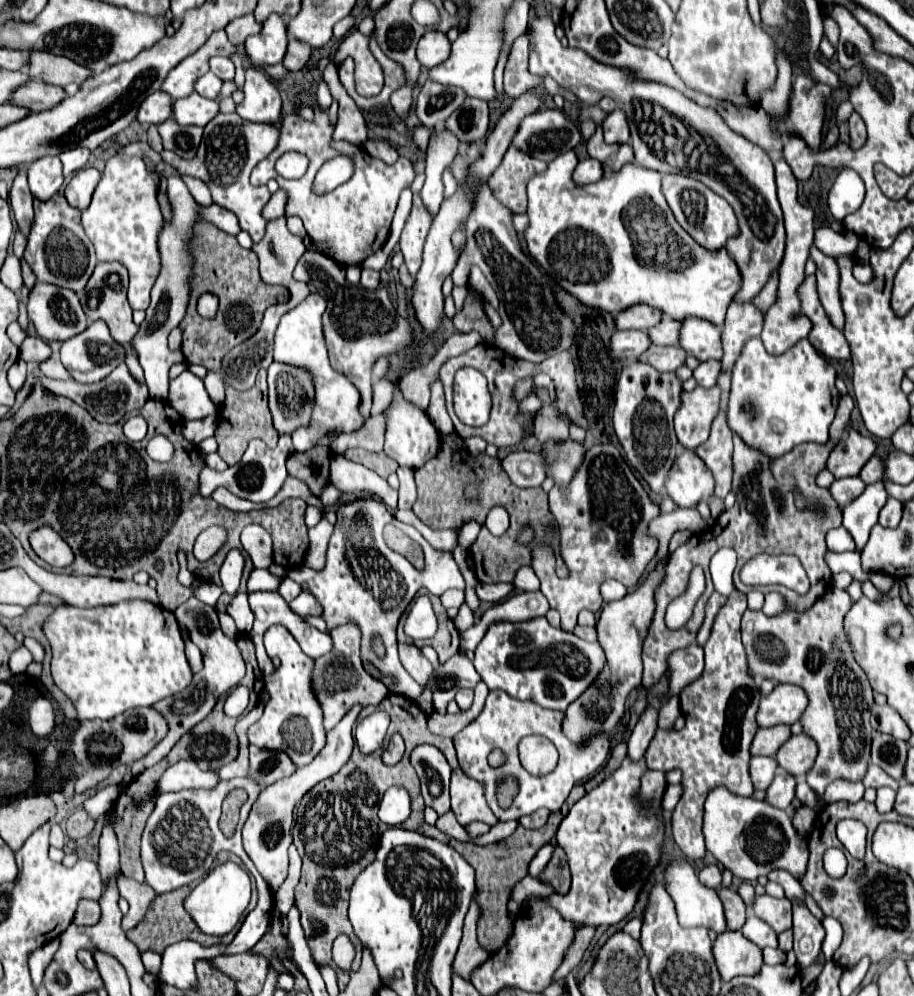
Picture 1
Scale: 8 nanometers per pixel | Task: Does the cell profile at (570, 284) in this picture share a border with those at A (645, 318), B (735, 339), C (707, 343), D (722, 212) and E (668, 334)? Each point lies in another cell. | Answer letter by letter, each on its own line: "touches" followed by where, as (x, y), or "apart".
A: touches (643, 303)
B: touches (725, 314)
C: touches (703, 319)
D: touches (681, 225)
E: touches (672, 317)

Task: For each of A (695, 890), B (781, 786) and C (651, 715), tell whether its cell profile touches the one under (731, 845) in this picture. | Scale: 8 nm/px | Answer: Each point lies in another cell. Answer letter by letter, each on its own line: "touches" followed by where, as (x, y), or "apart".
A: apart
B: touches (775, 806)
C: apart

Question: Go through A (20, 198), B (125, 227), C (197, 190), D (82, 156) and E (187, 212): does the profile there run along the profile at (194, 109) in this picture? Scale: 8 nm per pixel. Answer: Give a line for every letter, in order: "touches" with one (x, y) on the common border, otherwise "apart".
A: apart
B: apart
C: apart
D: apart
E: apart

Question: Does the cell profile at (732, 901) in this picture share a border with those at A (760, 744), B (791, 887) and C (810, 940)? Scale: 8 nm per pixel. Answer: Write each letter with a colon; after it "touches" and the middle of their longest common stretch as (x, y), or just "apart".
A: apart
B: apart
C: apart

